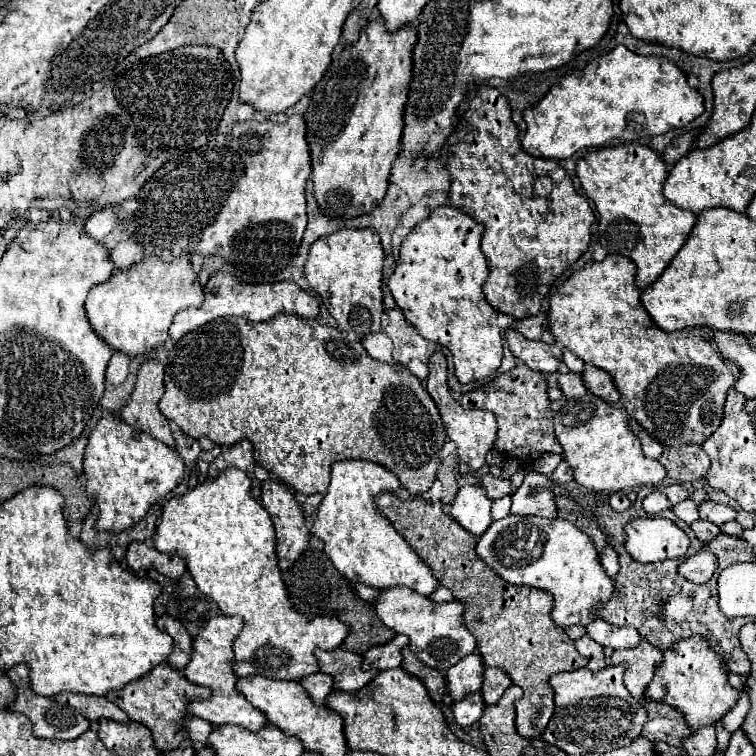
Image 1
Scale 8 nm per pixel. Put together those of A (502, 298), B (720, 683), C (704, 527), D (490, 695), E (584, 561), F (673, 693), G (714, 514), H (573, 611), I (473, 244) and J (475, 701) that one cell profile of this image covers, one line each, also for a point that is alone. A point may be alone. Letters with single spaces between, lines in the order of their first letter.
A
B F
C
D
E H
G
I
J

